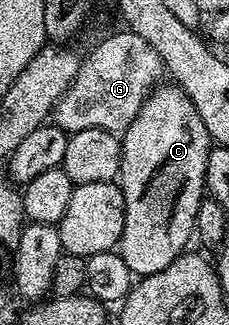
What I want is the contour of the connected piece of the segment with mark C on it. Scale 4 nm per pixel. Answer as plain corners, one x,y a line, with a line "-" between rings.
175,85
164,86
157,86
148,96
138,117
134,117
134,121
122,132
120,139
118,182
126,201
126,218
116,249
128,271
136,277
161,272
185,252
185,246
195,232
199,205
206,198
204,178
210,150
208,130
206,125
202,125
202,117
198,117
194,105
184,96
184,92

